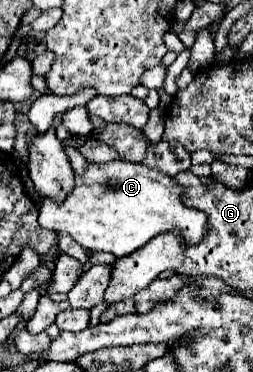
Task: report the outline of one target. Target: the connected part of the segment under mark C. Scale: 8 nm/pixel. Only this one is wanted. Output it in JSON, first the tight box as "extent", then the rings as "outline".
{"extent":[38,161,206,257],"outline":[[[88,161],[82,175],[74,175],[74,189],[62,203],[42,199],[38,209],[38,223],[42,229],[52,229],[58,233],[68,233],[84,249],[108,251],[116,257],[124,257],[142,245],[146,245],[154,235],[178,227],[186,243],[198,243],[206,229],[206,213],[186,207],[180,201],[182,189],[172,181],[172,177],[150,171],[142,163],[132,165],[126,161],[92,163]]]}

